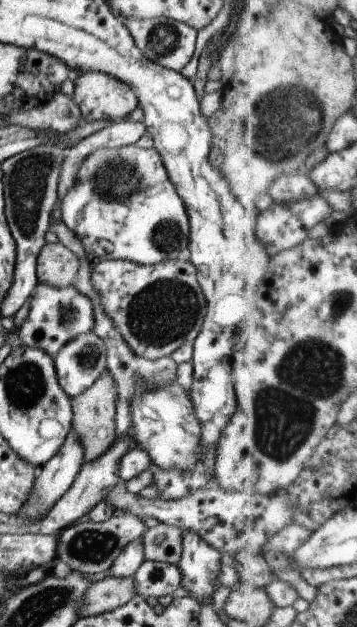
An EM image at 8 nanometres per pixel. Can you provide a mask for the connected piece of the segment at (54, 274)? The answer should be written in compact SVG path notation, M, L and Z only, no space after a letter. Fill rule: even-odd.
M46 243L36 259L37 279L53 287L71 286L81 262L62 243Z

